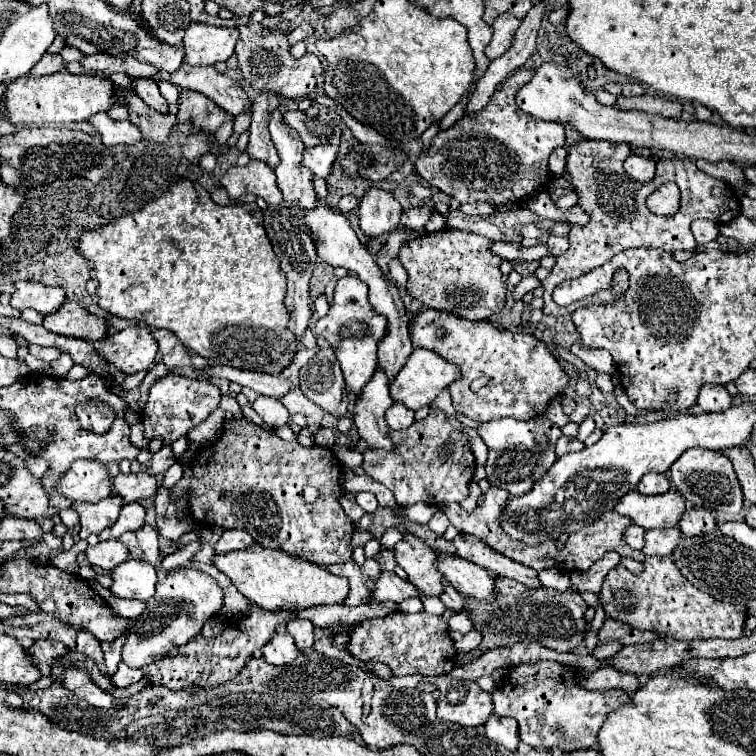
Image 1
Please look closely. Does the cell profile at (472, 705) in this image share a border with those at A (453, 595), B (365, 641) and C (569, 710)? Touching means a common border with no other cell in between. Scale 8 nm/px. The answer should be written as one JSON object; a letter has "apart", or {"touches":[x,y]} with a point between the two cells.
{"A":"apart","B":{"touches":[421,675]},"C":{"touches":[492,702]}}

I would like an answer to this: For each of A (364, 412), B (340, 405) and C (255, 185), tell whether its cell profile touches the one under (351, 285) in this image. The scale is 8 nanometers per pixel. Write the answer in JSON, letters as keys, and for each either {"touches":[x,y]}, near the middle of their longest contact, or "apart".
{"A":{"touches":[368,381]},"B":{"touches":[338,362]},"C":"apart"}

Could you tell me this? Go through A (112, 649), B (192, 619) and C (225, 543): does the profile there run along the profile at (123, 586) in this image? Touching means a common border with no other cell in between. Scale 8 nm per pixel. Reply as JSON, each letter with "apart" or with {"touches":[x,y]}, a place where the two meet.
{"A":"apart","B":{"touches":[153,594]},"C":"apart"}

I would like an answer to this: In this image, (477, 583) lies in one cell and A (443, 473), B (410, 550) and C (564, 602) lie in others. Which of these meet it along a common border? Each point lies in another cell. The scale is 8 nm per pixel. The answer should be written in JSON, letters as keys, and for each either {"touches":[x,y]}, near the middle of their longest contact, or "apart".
{"A":"apart","B":{"touches":[439,570]},"C":{"touches":[485,600]}}

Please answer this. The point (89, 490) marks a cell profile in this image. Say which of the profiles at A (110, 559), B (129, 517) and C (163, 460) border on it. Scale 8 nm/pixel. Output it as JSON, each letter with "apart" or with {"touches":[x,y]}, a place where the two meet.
{"A":"apart","B":"apart","C":"apart"}

